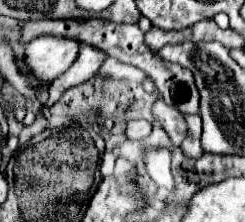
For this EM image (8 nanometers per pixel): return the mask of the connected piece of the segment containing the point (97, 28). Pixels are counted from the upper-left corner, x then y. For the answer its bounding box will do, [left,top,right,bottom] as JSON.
[23,20,199,114]

